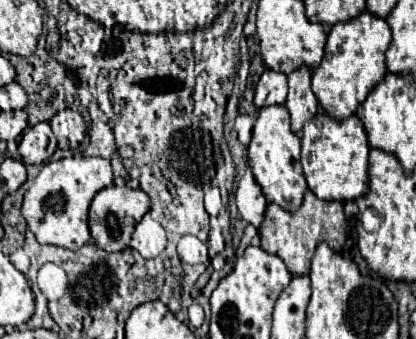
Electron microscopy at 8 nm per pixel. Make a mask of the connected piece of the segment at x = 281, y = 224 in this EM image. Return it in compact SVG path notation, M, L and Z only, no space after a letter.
M307 191L301 207L293 213L281 209L279 205L269 203L265 211L265 219L259 229L259 237L261 237L261 247L267 253L279 255L293 275L301 275L301 273L309 273L311 257L321 241L327 241L329 247L333 247L333 251L343 249L347 239L345 227L347 227L347 217L343 213L341 201L321 201L313 191Z

